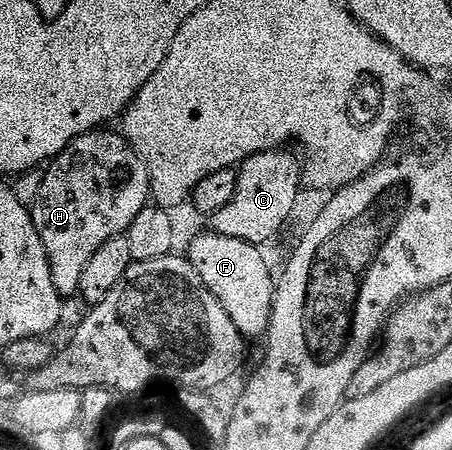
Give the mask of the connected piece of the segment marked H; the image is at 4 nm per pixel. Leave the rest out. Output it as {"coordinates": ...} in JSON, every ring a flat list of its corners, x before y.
{"coordinates":[[96,130,94,132,86,132,84,136,78,136,60,156,56,156,54,160,50,161,49,167,43,172,41,190,37,190,37,198,29,208,31,217,33,218,33,226,45,246,45,254,47,255,49,270,53,278,53,286,59,291,60,296,64,298,74,297,78,293,81,286,81,274,85,271,85,266,89,266,89,258,93,258,93,254,97,254,97,250,101,250,101,246,105,246,105,242,124,235,127,227,133,222,133,218,137,218,137,214,141,214,141,210,148,207,151,200,151,179,149,178,149,170,145,166,145,162,135,153,135,149,127,141,126,136,120,134,118,131,115,131,116,133,107,131]]}

